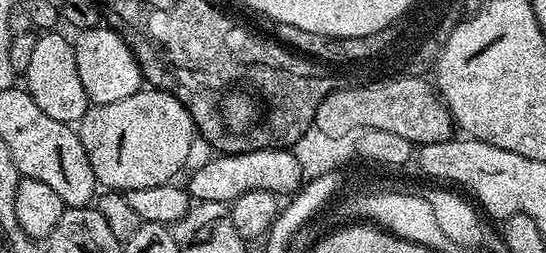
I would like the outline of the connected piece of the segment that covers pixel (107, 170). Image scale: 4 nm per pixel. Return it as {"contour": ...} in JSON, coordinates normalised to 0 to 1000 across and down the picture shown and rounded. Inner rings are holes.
{"contour":[[[258,348],[209,411],[163,415],[147,462],[143,526],[178,723],[205,759],[315,719],[321,688],[339,668],[348,569],[363,542],[337,415],[302,360],[277,348]]]}

